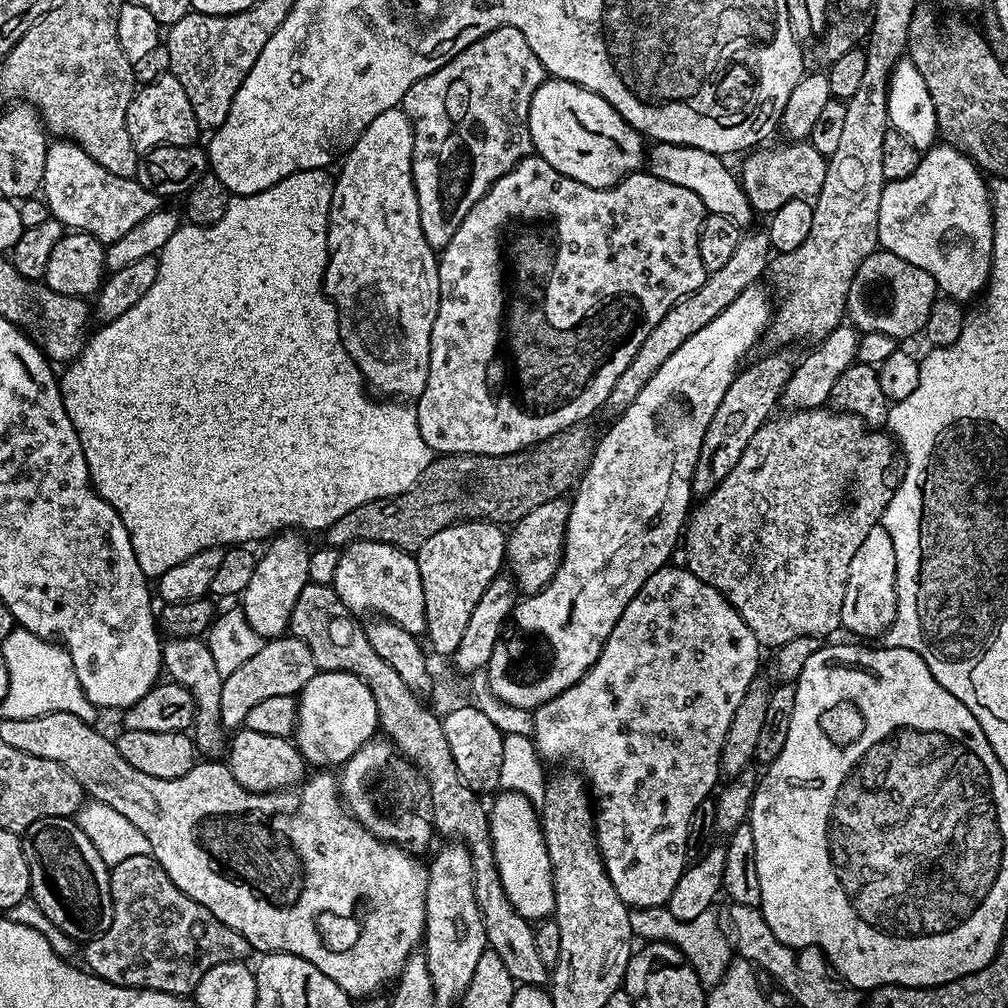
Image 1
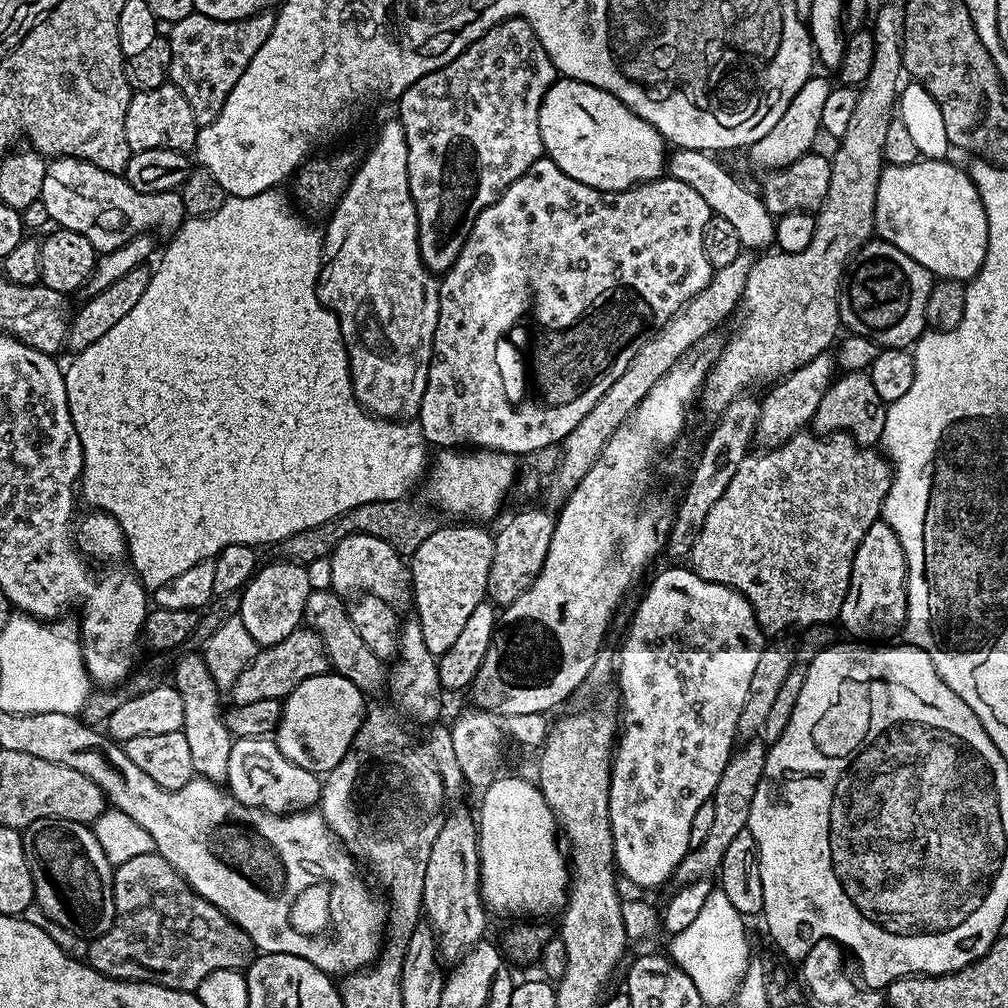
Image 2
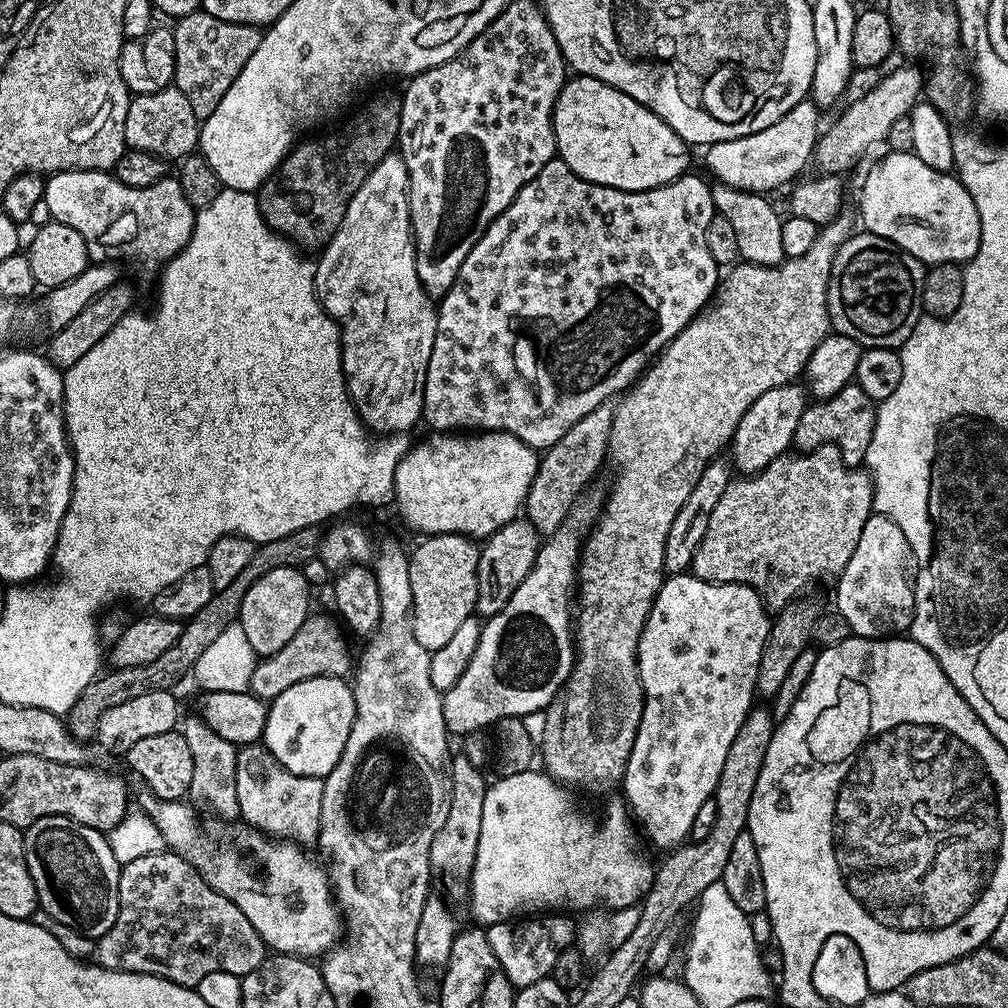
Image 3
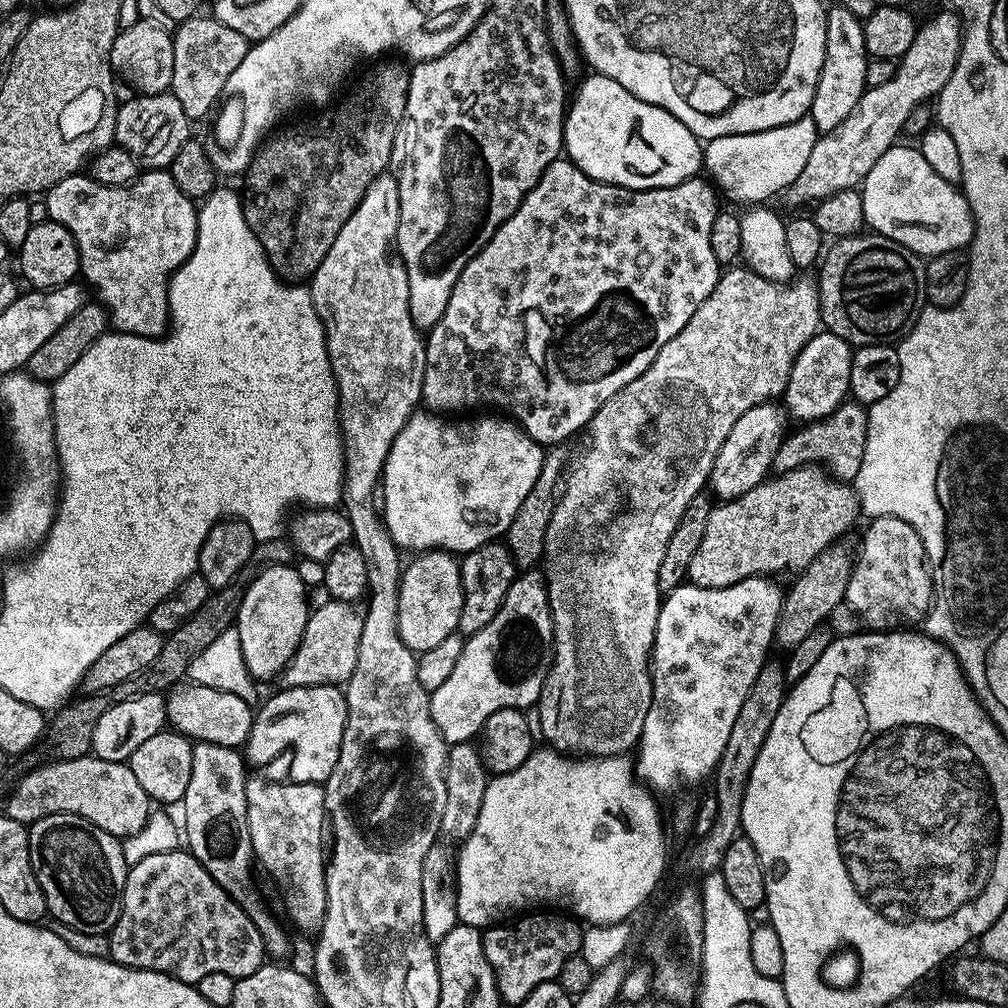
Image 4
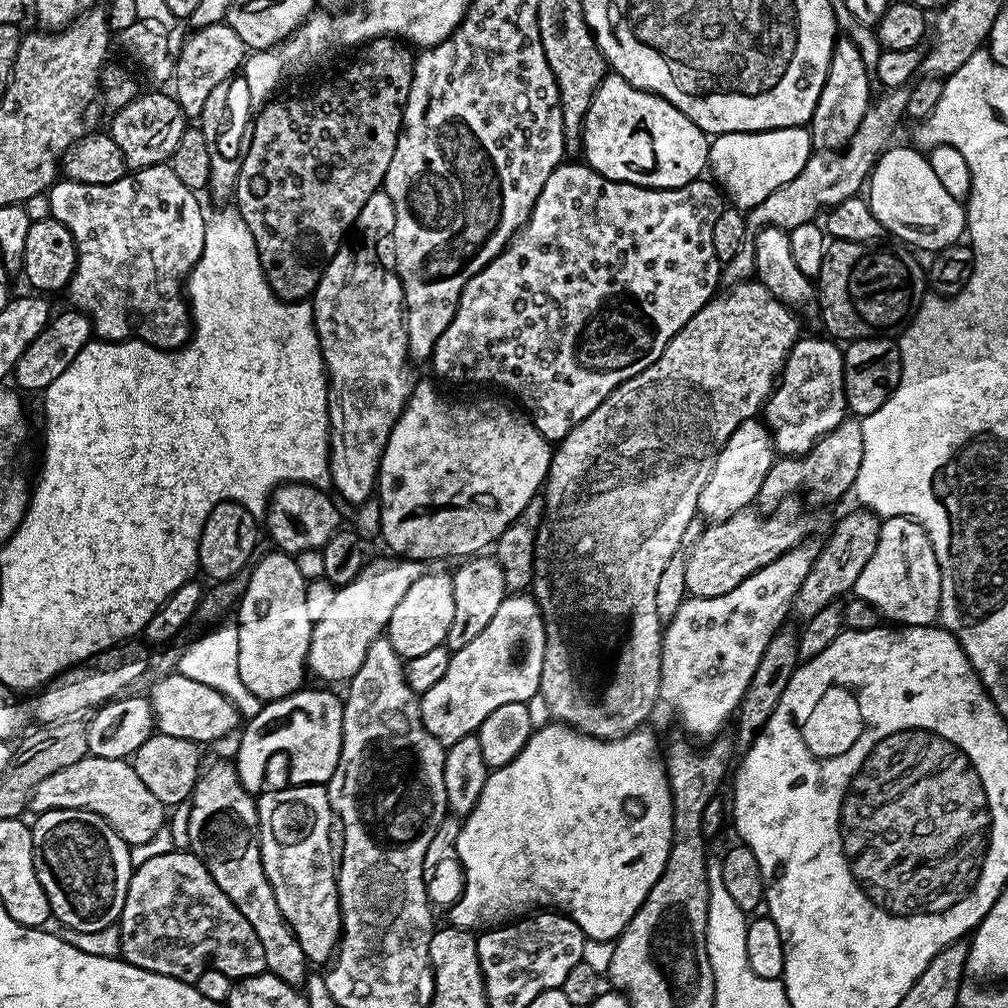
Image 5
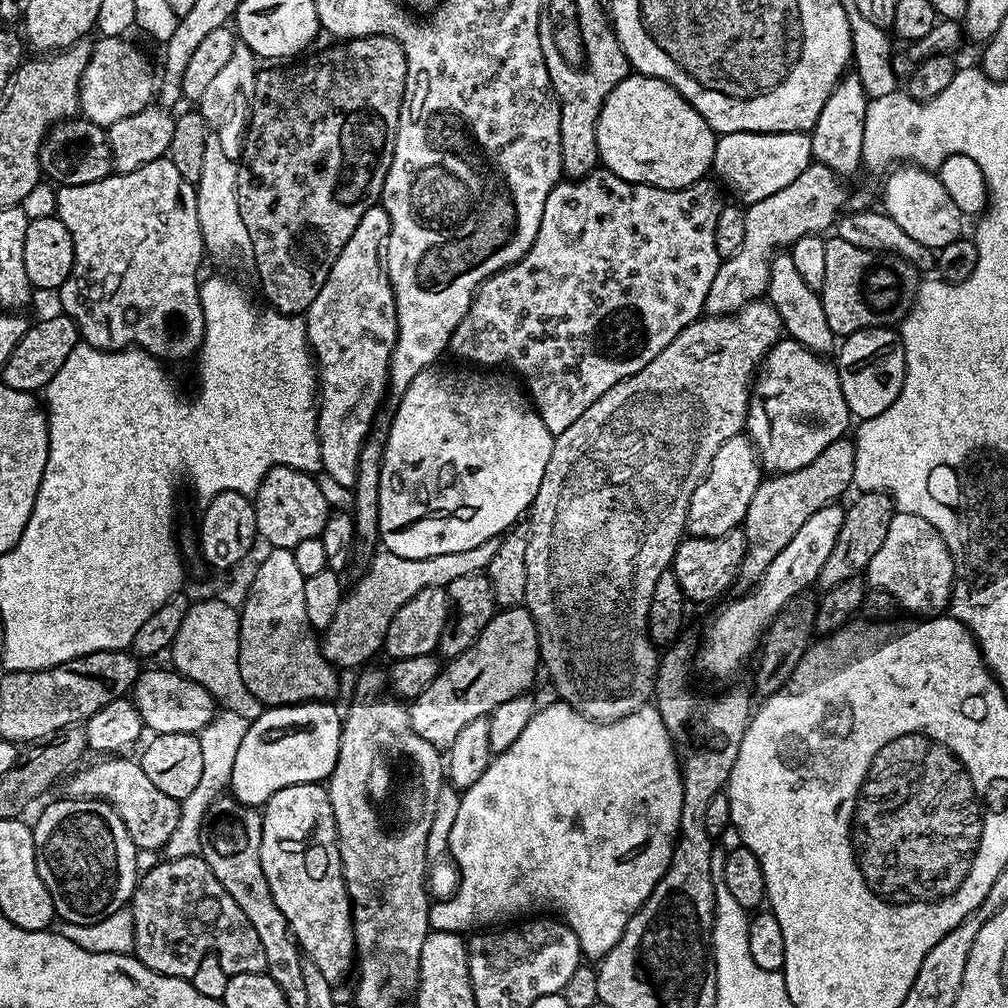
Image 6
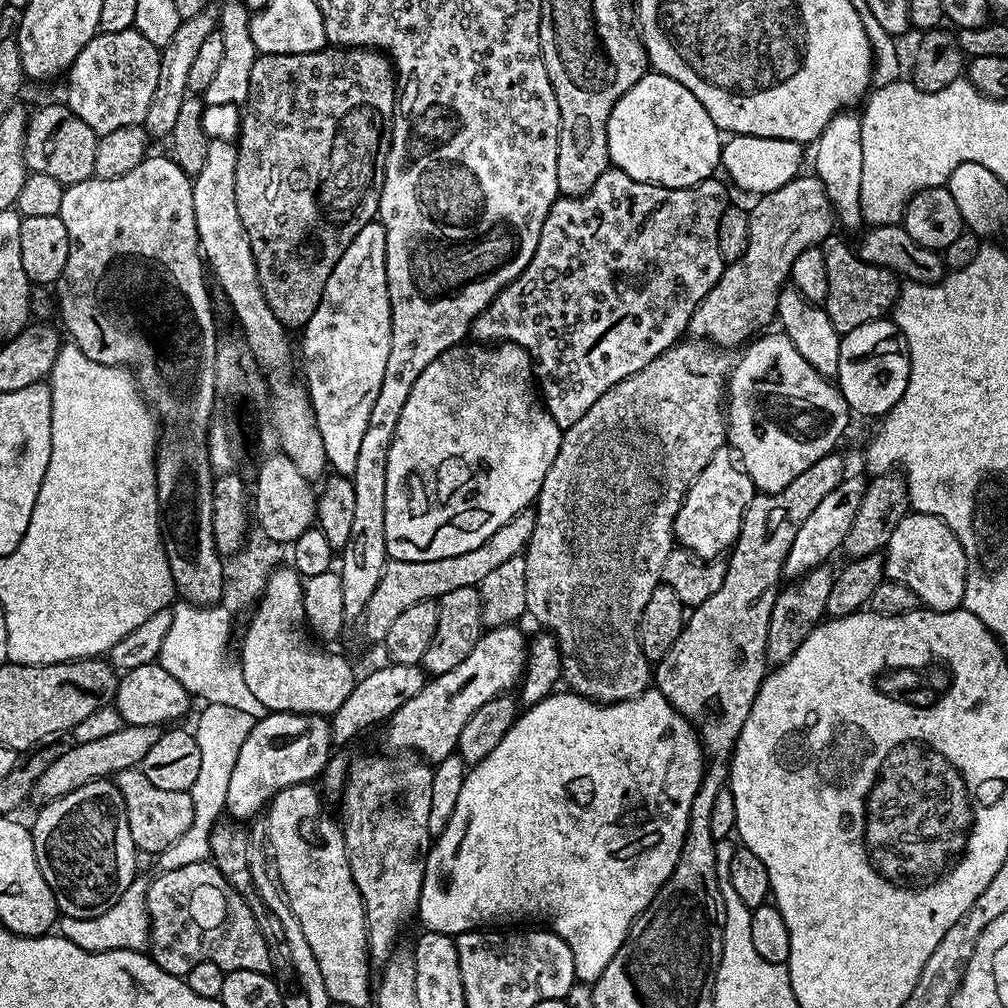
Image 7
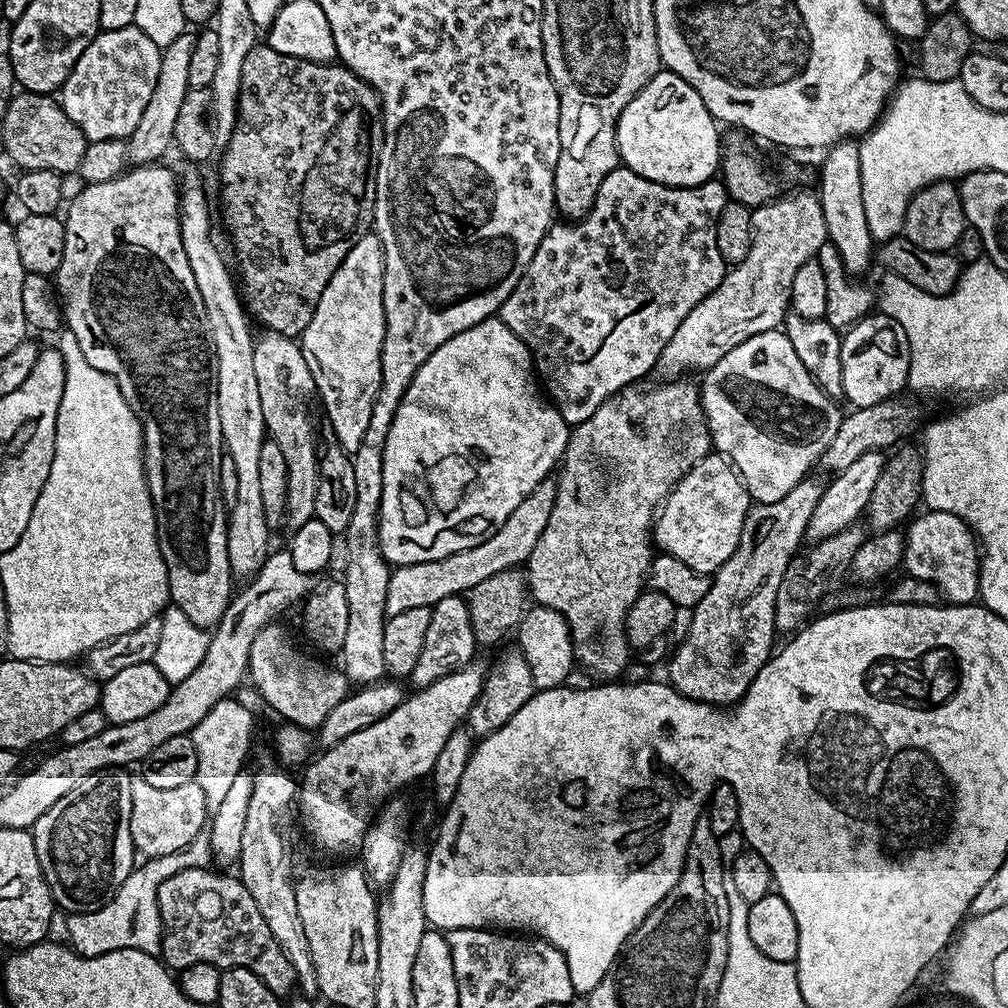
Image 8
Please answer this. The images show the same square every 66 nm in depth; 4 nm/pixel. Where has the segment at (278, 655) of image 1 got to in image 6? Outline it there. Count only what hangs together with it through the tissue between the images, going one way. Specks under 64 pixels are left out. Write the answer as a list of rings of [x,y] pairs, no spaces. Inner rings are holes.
[[[494,539],[470,550],[458,550],[458,554],[434,554],[434,558],[398,558],[393,552],[377,551],[367,563],[368,573],[357,582],[356,589],[353,592],[351,589],[340,601],[334,622],[330,622],[323,633],[324,657],[340,670],[364,666],[359,664],[366,663],[376,651],[383,649],[386,630],[394,614],[398,614],[414,594],[427,588],[447,589],[448,584],[458,578],[481,575],[499,549],[500,540]]]

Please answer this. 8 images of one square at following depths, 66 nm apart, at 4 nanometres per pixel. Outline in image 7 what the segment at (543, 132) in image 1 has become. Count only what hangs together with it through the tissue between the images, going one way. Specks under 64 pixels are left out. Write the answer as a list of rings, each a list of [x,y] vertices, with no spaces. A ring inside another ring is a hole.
[[[645,72],[641,80],[634,82],[634,86],[614,102],[606,126],[606,142],[611,167],[622,169],[638,182],[661,184],[664,188],[689,188],[709,179],[715,173],[712,171],[721,167],[722,129],[714,118],[710,118],[706,106],[702,106],[702,102],[698,102],[682,82],[666,78],[666,74],[661,72]]]

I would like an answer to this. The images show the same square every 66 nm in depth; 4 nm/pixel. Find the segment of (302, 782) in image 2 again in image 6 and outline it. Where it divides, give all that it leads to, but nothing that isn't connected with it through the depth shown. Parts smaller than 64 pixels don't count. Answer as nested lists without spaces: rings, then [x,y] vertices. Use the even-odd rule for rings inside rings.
[[[323,783],[288,784],[268,799],[268,803],[263,805],[262,815],[264,821],[262,822],[260,861],[262,862],[262,874],[266,874],[266,882],[270,886],[270,894],[274,894],[274,902],[278,906],[278,910],[282,910],[282,914],[288,923],[288,929],[296,937],[296,943],[299,944],[301,953],[303,953],[307,960],[314,962],[314,966],[318,966],[318,970],[322,970],[323,976],[329,982],[334,986],[339,985],[339,980],[347,972],[349,975],[353,971],[354,961],[356,959],[356,939],[354,938],[354,926],[352,925],[352,899],[348,896],[348,887],[344,881],[344,871],[342,870],[342,862],[340,861],[340,845],[336,839],[336,819],[334,818],[332,804],[328,800],[328,789]]]

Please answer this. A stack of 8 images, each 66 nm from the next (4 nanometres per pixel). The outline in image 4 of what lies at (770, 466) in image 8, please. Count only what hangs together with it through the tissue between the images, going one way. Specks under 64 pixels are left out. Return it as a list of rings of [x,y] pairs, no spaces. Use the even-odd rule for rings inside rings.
[[[821,330],[817,332],[798,354],[794,366],[790,370],[788,385],[784,388],[783,407],[787,415],[796,422],[821,420],[826,418],[839,404],[845,403],[851,386],[851,362],[853,345],[833,332]]]

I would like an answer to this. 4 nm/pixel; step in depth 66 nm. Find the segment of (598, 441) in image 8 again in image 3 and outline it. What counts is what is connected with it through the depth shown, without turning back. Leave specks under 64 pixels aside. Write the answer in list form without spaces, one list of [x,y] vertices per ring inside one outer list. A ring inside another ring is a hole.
[[[841,214],[831,220],[829,224],[823,225],[817,231],[814,246],[806,250],[806,254],[786,258],[781,264],[775,264],[767,268],[761,264],[749,264],[740,262],[731,269],[728,277],[723,277],[718,291],[714,296],[714,303],[707,309],[706,314],[701,314],[695,320],[691,320],[678,335],[676,335],[668,347],[655,359],[655,362],[639,377],[636,383],[627,389],[619,397],[620,405],[615,405],[612,414],[612,425],[610,426],[610,436],[608,438],[607,459],[612,460],[616,467],[616,477],[612,480],[612,493],[608,496],[608,501],[604,504],[604,513],[599,513],[594,527],[587,533],[583,541],[580,558],[578,561],[578,600],[580,596],[580,609],[577,607],[574,612],[574,663],[572,672],[568,675],[568,681],[560,688],[554,699],[549,702],[544,709],[546,714],[546,731],[542,733],[542,742],[538,746],[539,755],[544,755],[543,771],[547,772],[557,784],[567,786],[569,789],[575,788],[604,788],[607,784],[612,784],[621,779],[624,774],[624,767],[630,756],[632,743],[637,734],[638,722],[644,709],[644,691],[640,685],[640,675],[636,669],[636,646],[640,641],[640,635],[644,629],[644,623],[650,610],[654,598],[658,594],[660,585],[666,579],[664,571],[664,547],[666,546],[666,534],[670,534],[670,522],[678,518],[678,510],[682,510],[682,502],[694,490],[698,478],[702,478],[702,470],[706,470],[709,460],[717,459],[719,452],[729,445],[733,434],[736,432],[738,422],[742,414],[755,400],[762,398],[766,390],[774,390],[783,384],[793,383],[797,379],[796,375],[805,371],[808,359],[814,354],[814,350],[830,334],[828,323],[828,283],[830,282],[830,270],[834,266],[834,254],[844,242],[854,234],[852,220],[847,214]]]

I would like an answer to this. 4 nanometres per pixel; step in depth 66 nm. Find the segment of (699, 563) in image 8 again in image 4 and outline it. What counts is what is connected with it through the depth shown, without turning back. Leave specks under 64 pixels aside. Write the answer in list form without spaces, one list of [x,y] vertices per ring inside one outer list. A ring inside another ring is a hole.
[[[769,402],[746,410],[746,414],[734,422],[726,442],[722,442],[722,450],[718,450],[718,458],[714,458],[710,477],[713,497],[720,496],[716,498],[721,501],[736,500],[746,494],[746,490],[754,490],[754,486],[765,483],[766,477],[773,471],[774,454],[778,454],[778,446],[786,435],[784,420],[785,409],[779,403]]]

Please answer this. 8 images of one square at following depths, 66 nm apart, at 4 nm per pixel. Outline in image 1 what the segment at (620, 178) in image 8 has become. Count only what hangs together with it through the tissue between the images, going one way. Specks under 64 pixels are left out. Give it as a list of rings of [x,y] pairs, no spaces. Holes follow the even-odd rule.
[[[529,154],[523,160],[498,178],[474,202],[470,214],[462,218],[462,226],[454,230],[454,238],[438,256],[438,286],[440,301],[438,314],[434,318],[434,330],[430,334],[430,370],[426,378],[426,386],[415,401],[414,411],[418,418],[418,430],[436,454],[459,454],[461,456],[505,456],[523,448],[542,442],[567,428],[575,428],[587,416],[603,409],[610,398],[610,390],[614,390],[614,382],[618,382],[618,374],[630,366],[630,358],[638,354],[638,346],[646,342],[646,334],[662,322],[665,314],[684,296],[689,296],[698,286],[702,286],[706,275],[702,266],[702,257],[698,255],[698,234],[702,230],[702,222],[706,209],[702,198],[694,194],[694,190],[686,190],[686,186],[674,186],[674,182],[666,182],[653,176],[647,170],[637,170],[626,178],[622,178],[612,188],[595,188],[582,182],[574,182],[574,178],[566,178],[550,162],[540,156]]]

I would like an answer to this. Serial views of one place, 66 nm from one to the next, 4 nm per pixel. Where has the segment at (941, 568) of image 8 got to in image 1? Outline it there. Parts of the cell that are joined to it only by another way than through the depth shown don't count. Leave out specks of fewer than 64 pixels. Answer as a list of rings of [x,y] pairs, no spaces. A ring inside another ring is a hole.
[[[877,526],[866,534],[862,546],[850,561],[850,574],[846,582],[846,598],[842,598],[840,628],[853,632],[853,637],[883,637],[896,617],[896,559],[894,542],[883,526]]]

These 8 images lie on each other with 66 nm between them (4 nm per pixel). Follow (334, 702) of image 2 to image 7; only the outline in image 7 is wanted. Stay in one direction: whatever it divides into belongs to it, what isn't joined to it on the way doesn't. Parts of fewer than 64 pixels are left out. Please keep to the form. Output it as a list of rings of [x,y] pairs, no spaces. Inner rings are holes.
[[[268,712],[261,715],[253,723],[250,738],[242,742],[242,750],[238,750],[238,762],[234,762],[234,771],[230,773],[230,783],[226,790],[224,807],[227,815],[237,822],[248,822],[255,812],[260,813],[282,788],[290,784],[306,784],[323,773],[328,765],[330,753],[333,751],[332,725],[323,716],[307,716],[293,712]]]

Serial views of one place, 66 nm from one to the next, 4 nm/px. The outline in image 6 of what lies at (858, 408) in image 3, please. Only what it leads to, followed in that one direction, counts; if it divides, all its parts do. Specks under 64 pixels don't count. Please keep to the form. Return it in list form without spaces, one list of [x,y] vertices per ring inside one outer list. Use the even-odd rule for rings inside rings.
[[[851,439],[835,440],[810,466],[802,466],[802,470],[781,472],[761,479],[758,490],[754,490],[754,498],[750,498],[750,506],[746,510],[746,518],[742,525],[746,547],[740,563],[739,583],[744,586],[755,586],[760,583],[770,562],[778,558],[778,554],[798,534],[802,522],[810,518],[810,514],[822,510],[822,506],[839,501],[840,495],[847,488],[853,487],[855,443]]]

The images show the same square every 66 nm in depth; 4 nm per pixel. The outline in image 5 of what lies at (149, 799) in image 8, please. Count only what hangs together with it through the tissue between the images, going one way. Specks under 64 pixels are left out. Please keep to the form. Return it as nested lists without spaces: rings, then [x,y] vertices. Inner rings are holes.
[[[86,755],[82,762],[74,762],[74,766],[66,766],[66,770],[50,774],[50,778],[34,786],[27,807],[36,814],[85,808],[106,818],[106,822],[110,822],[110,826],[114,826],[114,830],[130,846],[150,842],[150,838],[154,838],[154,834],[158,834],[158,830],[166,824],[166,806],[150,794],[150,789],[143,784],[142,778],[138,778],[128,760],[114,758]]]

